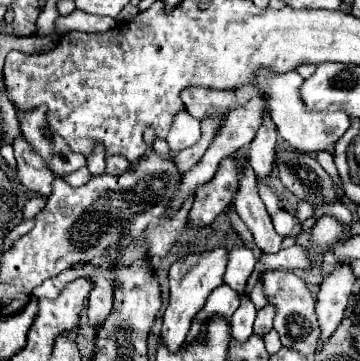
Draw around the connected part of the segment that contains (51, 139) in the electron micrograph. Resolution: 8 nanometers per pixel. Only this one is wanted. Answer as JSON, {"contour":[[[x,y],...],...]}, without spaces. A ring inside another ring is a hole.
{"contour":[[[36,108],[32,112],[20,112],[18,114],[22,124],[22,134],[32,146],[32,150],[46,160],[48,168],[60,178],[68,176],[70,172],[76,172],[78,168],[86,166],[86,156],[74,154],[60,136],[48,134],[44,128],[44,108]]]}

